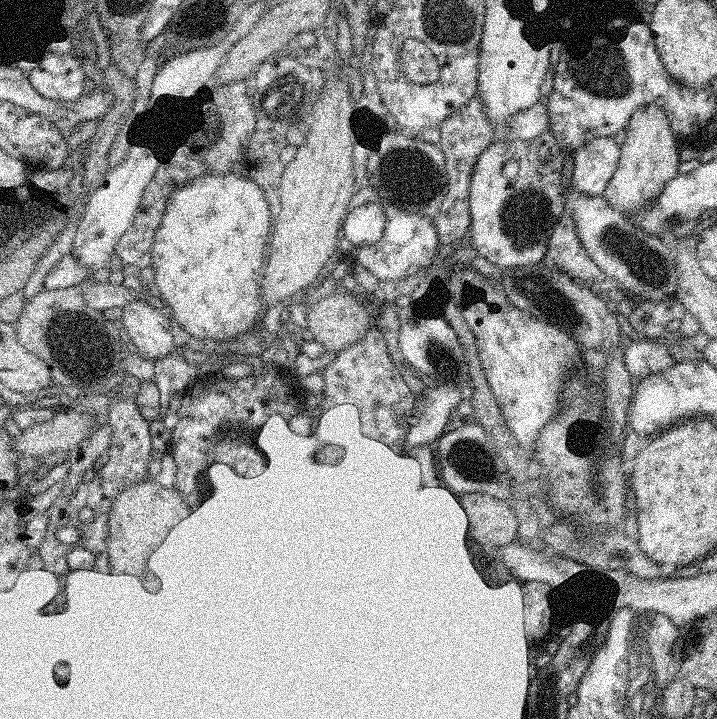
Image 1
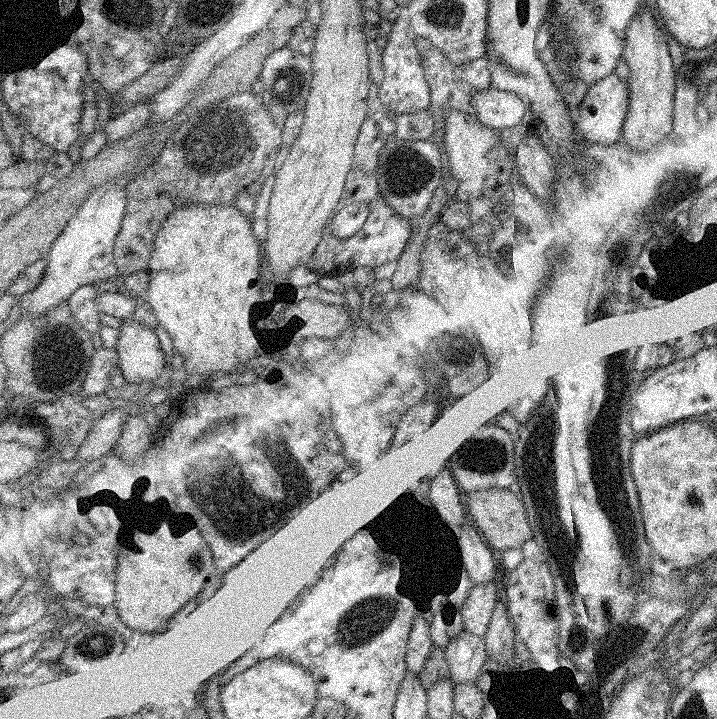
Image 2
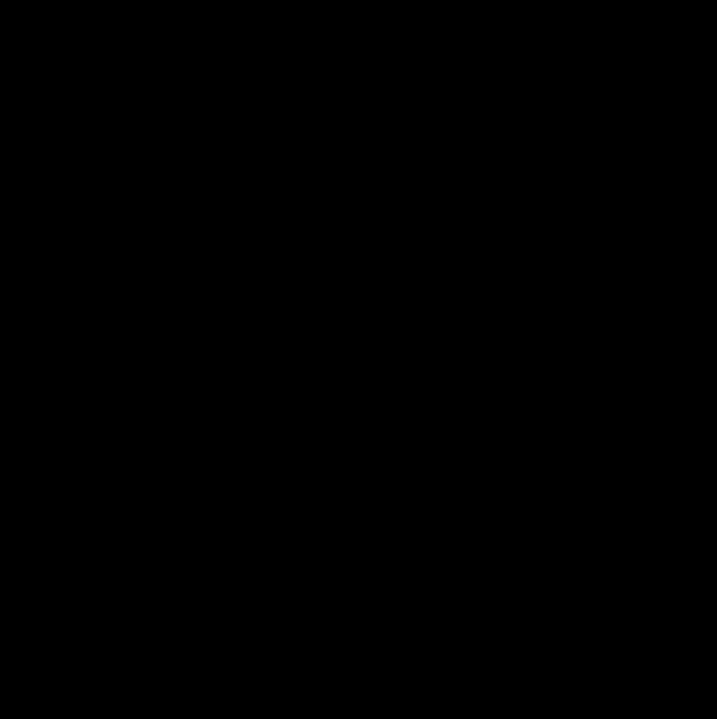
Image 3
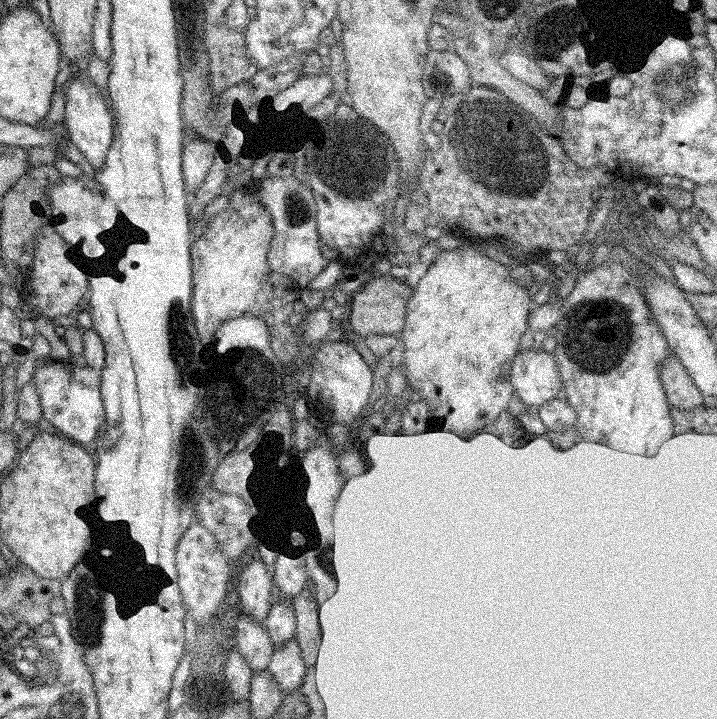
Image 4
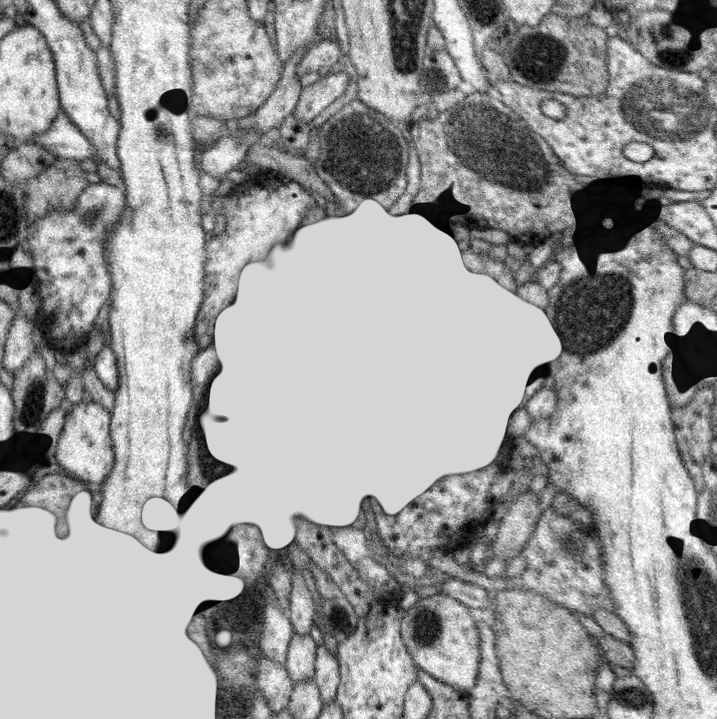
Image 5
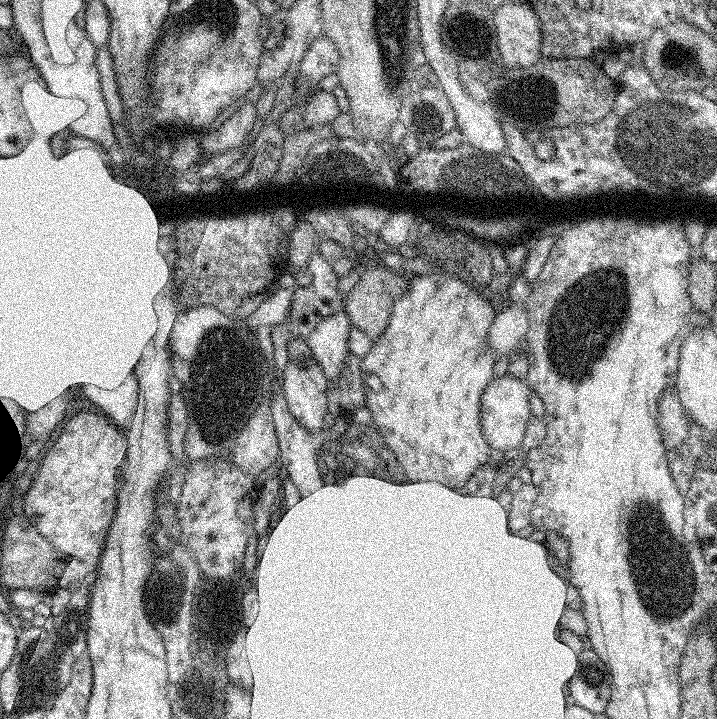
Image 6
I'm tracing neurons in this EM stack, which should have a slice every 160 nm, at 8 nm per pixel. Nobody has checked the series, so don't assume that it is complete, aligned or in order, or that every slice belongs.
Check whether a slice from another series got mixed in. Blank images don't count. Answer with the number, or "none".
none

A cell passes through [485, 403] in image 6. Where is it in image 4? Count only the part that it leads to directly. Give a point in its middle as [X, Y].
[535, 379]

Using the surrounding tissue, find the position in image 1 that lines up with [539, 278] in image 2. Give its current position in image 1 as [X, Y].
[540, 328]

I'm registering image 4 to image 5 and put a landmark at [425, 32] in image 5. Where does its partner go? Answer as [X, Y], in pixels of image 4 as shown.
[430, 30]

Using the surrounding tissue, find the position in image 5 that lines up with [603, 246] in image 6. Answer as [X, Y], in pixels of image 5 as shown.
[607, 258]

